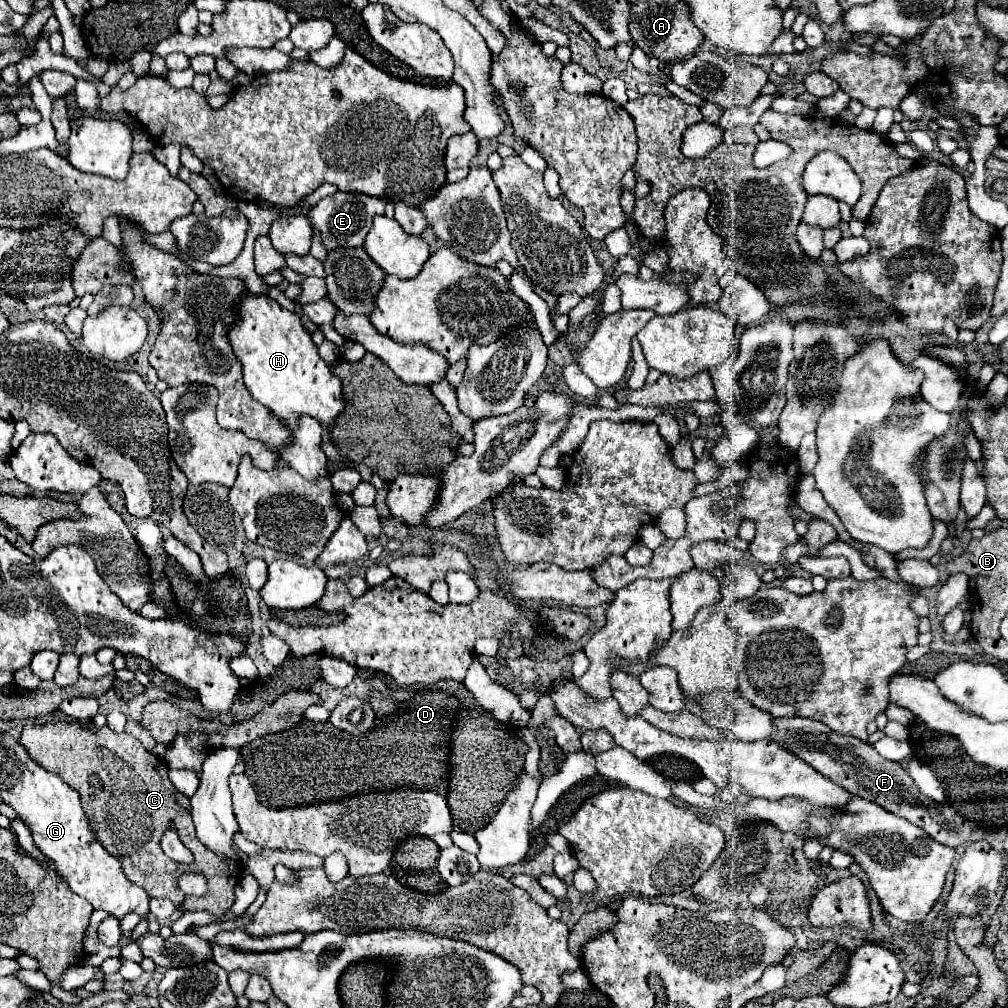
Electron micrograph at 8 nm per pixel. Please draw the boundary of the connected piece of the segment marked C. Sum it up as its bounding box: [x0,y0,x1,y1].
[19,721,241,913]

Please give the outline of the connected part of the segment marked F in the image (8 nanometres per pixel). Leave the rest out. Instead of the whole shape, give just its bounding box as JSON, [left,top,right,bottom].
[773,717,971,847]

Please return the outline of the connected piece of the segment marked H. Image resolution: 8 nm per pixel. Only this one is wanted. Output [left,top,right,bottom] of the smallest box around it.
[229,293,347,431]

